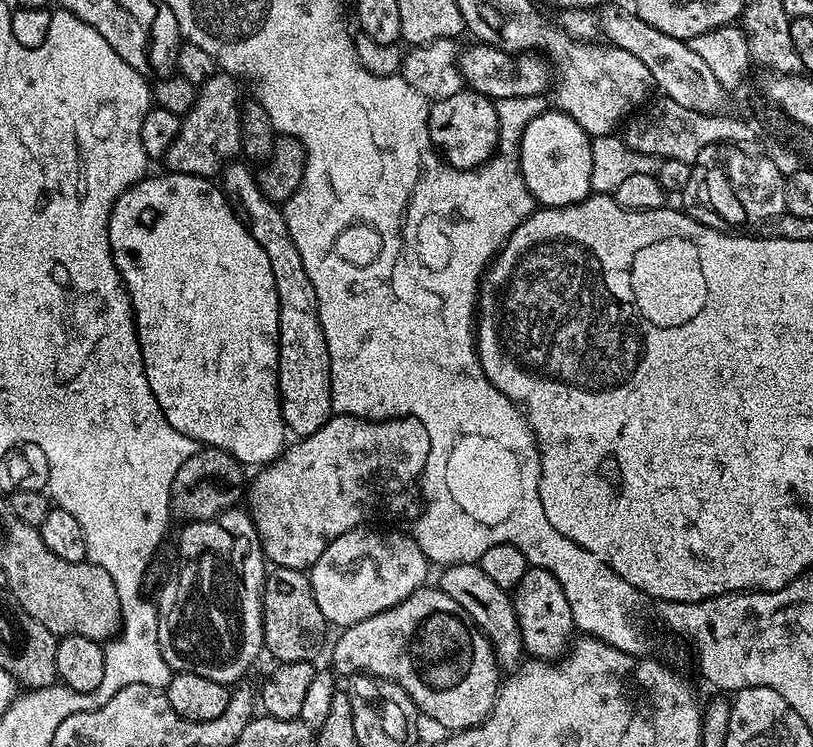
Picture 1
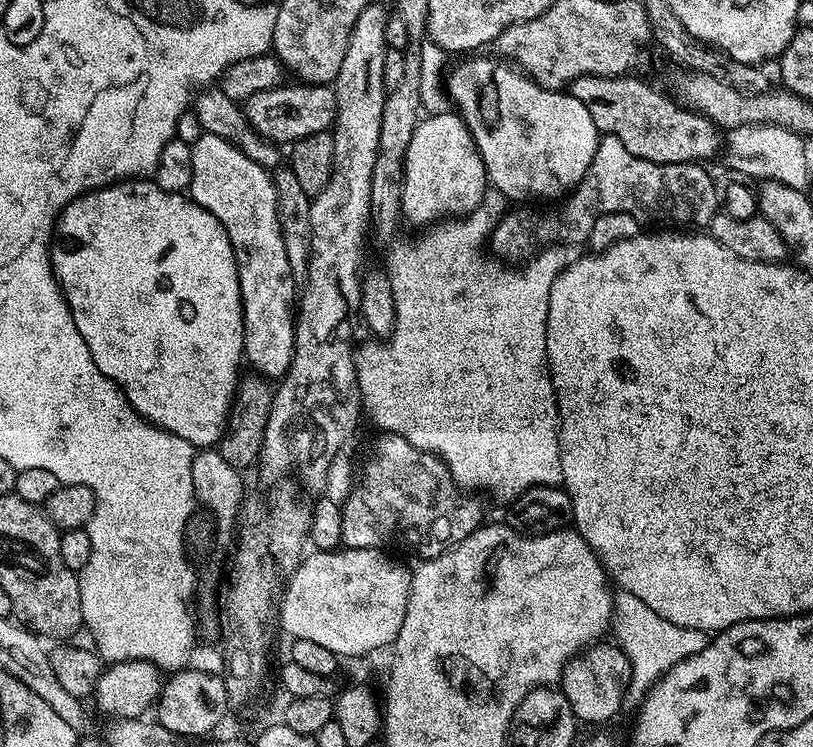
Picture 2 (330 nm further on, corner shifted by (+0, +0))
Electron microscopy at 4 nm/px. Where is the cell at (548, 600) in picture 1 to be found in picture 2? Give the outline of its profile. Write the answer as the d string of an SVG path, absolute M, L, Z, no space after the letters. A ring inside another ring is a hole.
M597 643L587 654L567 664L562 677L563 694L570 702L577 721L584 723L585 720L588 724L596 724L592 726L604 726L604 723L622 708L621 697L612 696L612 680L616 680L617 693L620 694L628 689L632 680L632 667L624 651L618 646L612 645L611 648L604 643Z

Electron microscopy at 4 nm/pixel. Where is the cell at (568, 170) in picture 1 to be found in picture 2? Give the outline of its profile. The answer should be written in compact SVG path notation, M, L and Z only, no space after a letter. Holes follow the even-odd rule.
M472 54L464 60L452 73L448 76L448 96L453 100L455 111L462 117L464 124L470 130L470 134L474 138L476 148L480 151L480 157L484 163L484 169L488 175L488 183L495 191L499 192L501 196L512 200L536 200L532 202L542 202L538 200L555 201L558 197L555 196L569 193L590 170L590 162L594 162L594 150L598 146L601 133L597 132L594 126L594 118L590 118L590 114L586 111L586 106L582 106L582 102L578 102L578 98L574 98L567 91L553 90L551 88L544 88L543 85L537 84L532 76L521 73L516 68L511 68L511 63L505 62L503 59L495 58L491 60L488 56L480 56L484 54ZM520 121L520 144L509 144L518 136L517 123Z

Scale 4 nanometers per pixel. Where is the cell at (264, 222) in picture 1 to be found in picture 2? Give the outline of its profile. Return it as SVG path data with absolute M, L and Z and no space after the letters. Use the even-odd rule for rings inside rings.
M204 132L191 145L193 158L193 178L187 191L190 199L202 206L226 230L230 238L230 246L234 250L238 282L240 283L240 305L244 311L244 356L253 364L257 373L265 377L283 377L287 372L296 341L296 325L294 323L294 305L298 300L298 285L290 274L290 261L286 258L286 246L282 242L280 215L276 209L276 185L269 169L258 166L242 154L230 142L218 138L214 134Z

